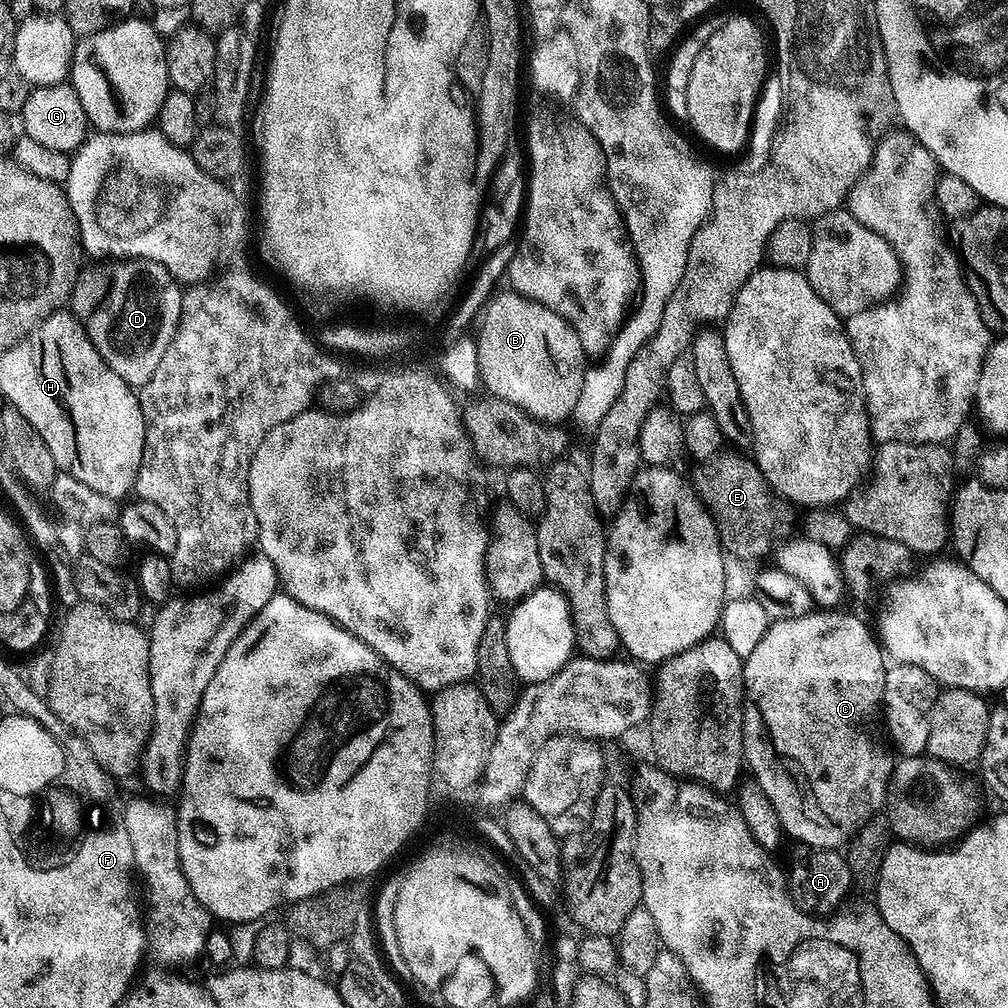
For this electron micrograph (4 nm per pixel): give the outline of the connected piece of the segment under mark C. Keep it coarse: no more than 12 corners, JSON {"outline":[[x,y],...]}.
{"outline":[[844,610],[773,620],[743,657],[744,730],[820,760],[847,845],[883,809],[879,641]]}

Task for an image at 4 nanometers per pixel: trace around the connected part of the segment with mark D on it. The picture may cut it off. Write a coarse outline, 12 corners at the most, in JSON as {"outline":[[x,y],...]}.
{"outline":[[149,260],[81,271],[70,311],[134,390],[182,314]]}

